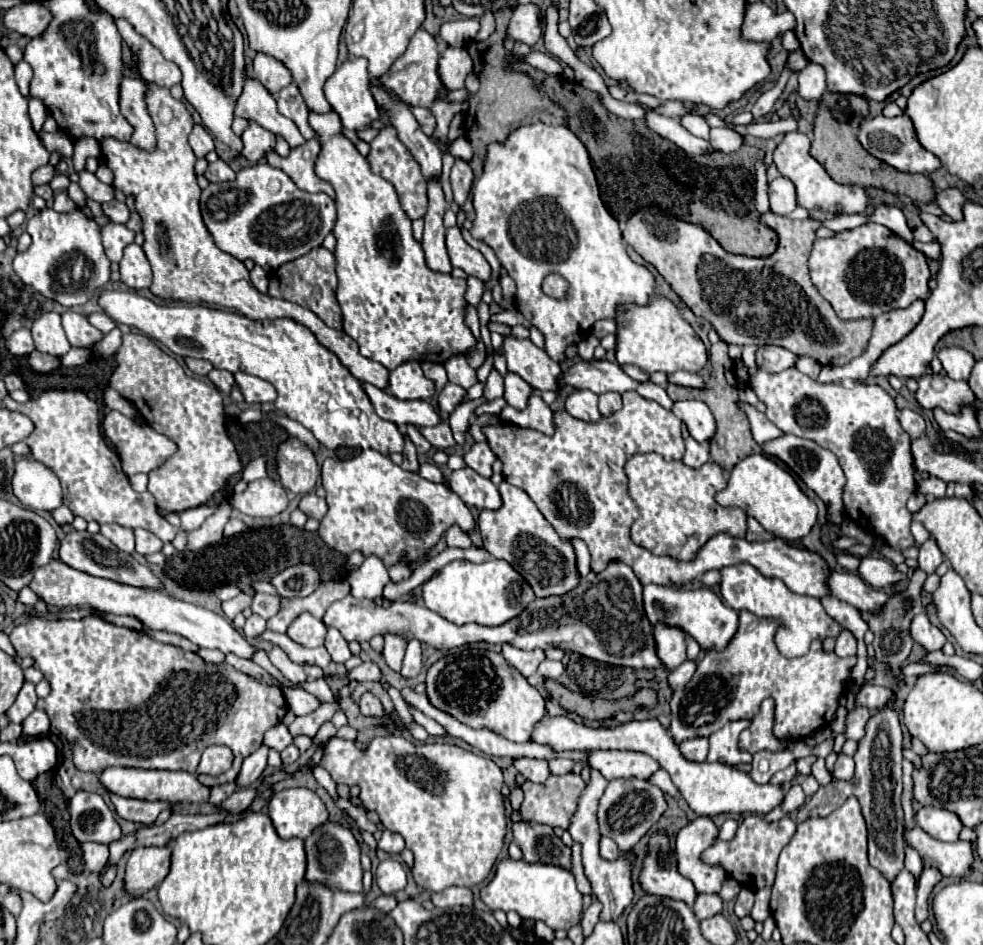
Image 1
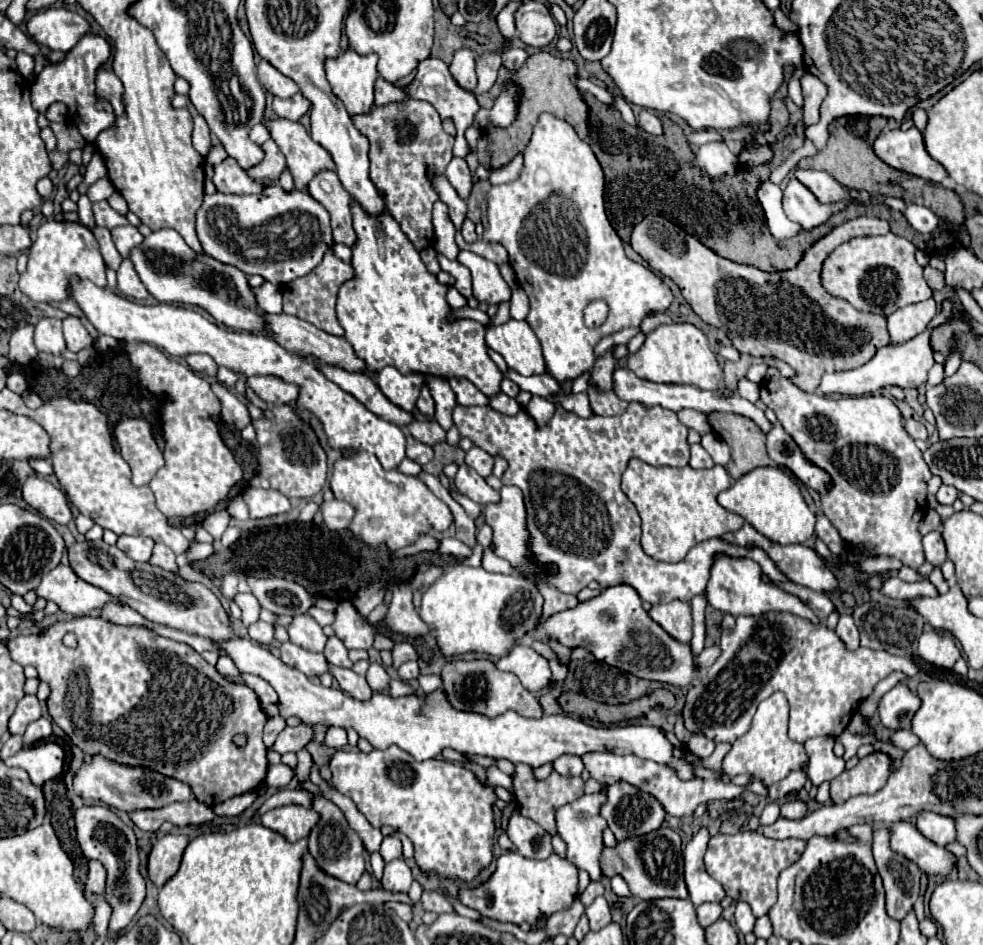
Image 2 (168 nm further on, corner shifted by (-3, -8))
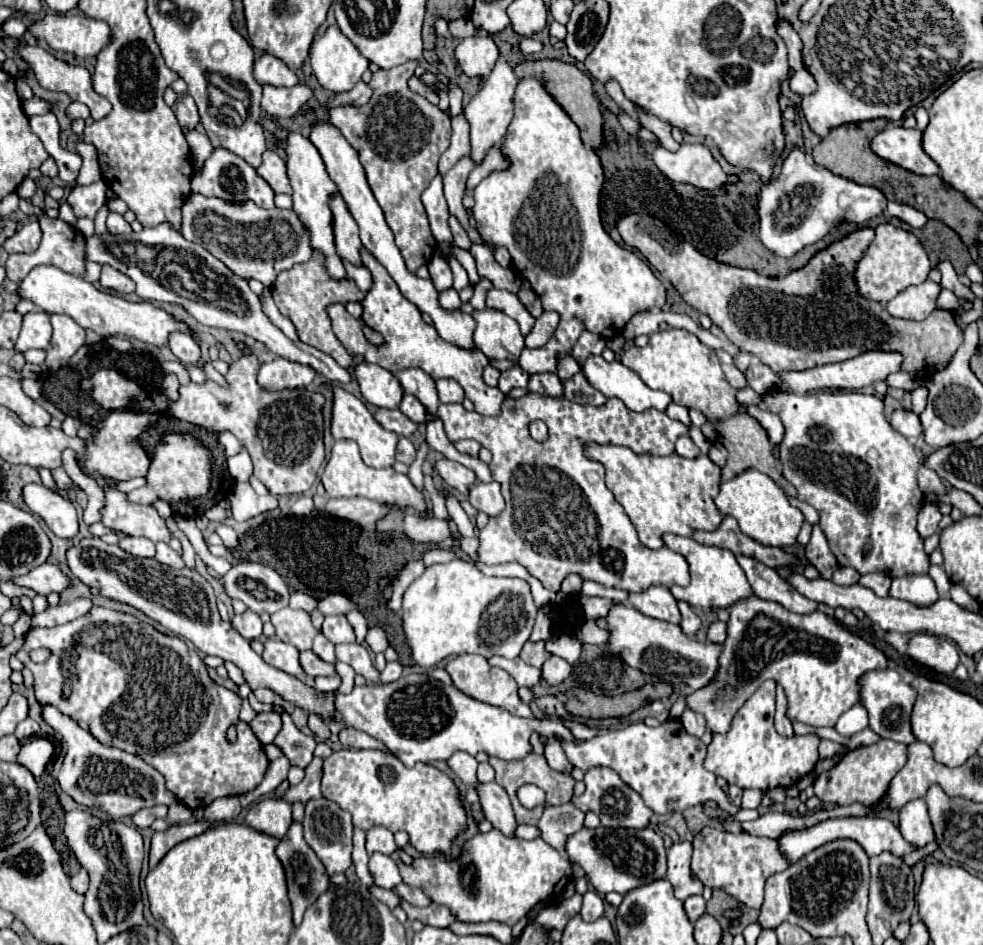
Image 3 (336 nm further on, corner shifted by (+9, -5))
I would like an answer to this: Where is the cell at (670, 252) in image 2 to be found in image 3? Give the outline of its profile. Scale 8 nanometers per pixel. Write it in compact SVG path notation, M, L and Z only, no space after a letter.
M640 213L626 215L618 223L618 231L624 243L636 247L650 261L650 265L654 265L662 273L662 277L668 279L678 289L678 293L688 305L708 315L712 323L718 325L734 345L738 345L742 351L756 355L774 373L812 369L814 365L838 363L862 355L866 353L866 335L868 335L868 351L900 353L904 357L902 371L908 371L918 381L922 381L930 375L934 367L942 371L964 341L964 331L958 327L956 315L952 311L934 309L932 315L924 321L906 321L906 319L892 317L880 301L864 299L858 293L854 271L858 261L866 255L866 249L874 239L872 229L858 229L850 233L846 239L814 255L806 267L792 271L786 277L764 277L752 269L740 269L740 267L732 267L708 259L706 255L698 253L690 243L678 239L662 221L650 215L640 215Z

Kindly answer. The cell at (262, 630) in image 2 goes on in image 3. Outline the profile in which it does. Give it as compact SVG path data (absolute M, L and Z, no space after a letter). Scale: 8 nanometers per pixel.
M246 609L246 611L240 613L240 615L234 615L234 617L232 617L232 627L234 627L244 639L248 639L248 641L262 637L262 621L260 621L260 617L258 617L254 611L250 611L250 609Z

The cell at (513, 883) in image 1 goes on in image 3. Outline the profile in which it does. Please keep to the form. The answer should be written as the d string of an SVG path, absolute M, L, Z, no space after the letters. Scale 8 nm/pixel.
M498 829L476 833L472 839L464 841L462 853L448 861L442 855L420 855L412 859L410 865L404 865L400 857L394 857L394 861L406 885L420 887L434 903L448 907L450 913L464 923L498 921L512 927L536 903L548 899L556 885L564 887L572 881L572 863L566 855L558 853L542 839L524 841L506 837Z

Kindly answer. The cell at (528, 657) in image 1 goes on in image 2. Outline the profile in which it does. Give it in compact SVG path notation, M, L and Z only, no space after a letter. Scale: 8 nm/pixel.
M522 644L512 646L508 654L496 662L496 666L500 670L516 674L522 686L532 694L540 692L550 682L548 660L538 652L534 652L530 646L522 646Z

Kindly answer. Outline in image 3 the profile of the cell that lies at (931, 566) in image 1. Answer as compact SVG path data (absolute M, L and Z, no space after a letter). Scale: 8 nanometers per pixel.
M938 499L926 501L926 505L922 507L922 511L920 511L920 515L918 515L918 531L920 531L920 535L926 539L926 537L930 537L932 533L936 533L940 519L942 519L940 501L938 501Z

